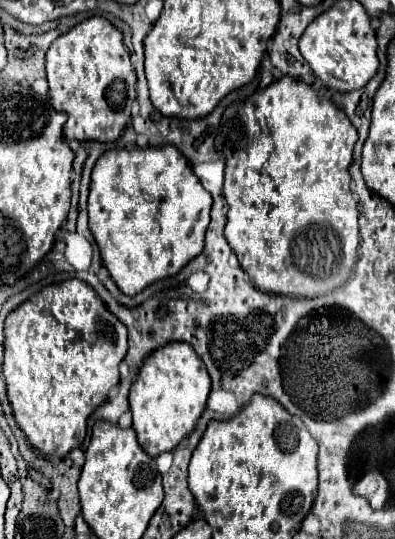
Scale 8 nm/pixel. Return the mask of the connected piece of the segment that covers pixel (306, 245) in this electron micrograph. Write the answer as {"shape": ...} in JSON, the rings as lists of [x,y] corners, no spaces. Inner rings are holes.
{"shape":[[[292,77],[270,83],[224,113],[216,137],[216,147],[226,159],[228,223],[224,235],[258,289],[294,299],[320,297],[344,285],[354,273],[360,241],[348,167],[356,139],[358,133],[340,107]]]}

